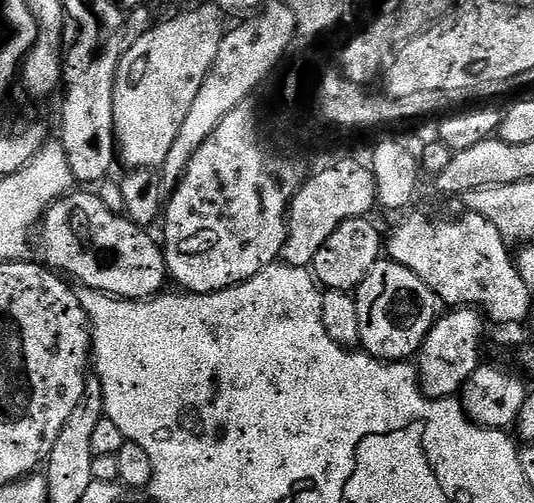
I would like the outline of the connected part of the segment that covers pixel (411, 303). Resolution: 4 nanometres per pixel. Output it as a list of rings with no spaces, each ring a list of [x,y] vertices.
[[[389,258],[372,266],[353,297],[360,314],[361,351],[387,362],[413,361],[440,315],[438,295],[412,269]]]

